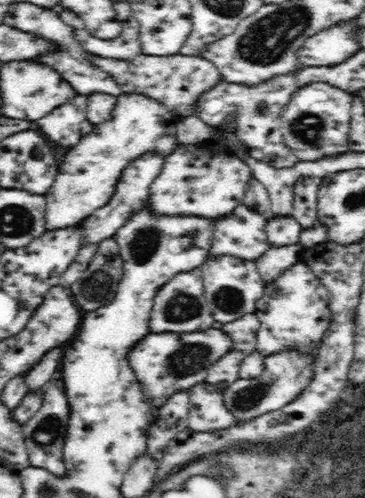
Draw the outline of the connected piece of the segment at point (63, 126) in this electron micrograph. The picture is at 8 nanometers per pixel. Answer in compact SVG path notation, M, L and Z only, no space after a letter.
M77 95L65 105L51 111L45 119L39 119L35 123L57 145L73 147L81 139L79 127L85 121L85 105L87 105L87 97Z

